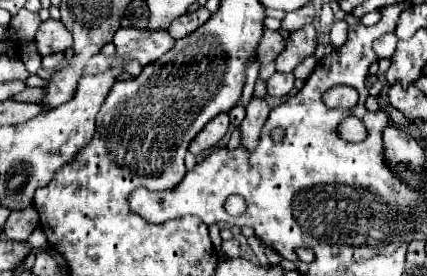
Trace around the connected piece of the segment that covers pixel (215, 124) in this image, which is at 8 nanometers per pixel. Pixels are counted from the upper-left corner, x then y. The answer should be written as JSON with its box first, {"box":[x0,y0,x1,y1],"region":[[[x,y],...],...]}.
{"box":[188,114,230,154],"region":[[[218,114],[218,118],[212,118],[200,132],[198,132],[198,138],[194,138],[194,142],[190,142],[188,150],[192,154],[202,154],[204,150],[208,150],[210,146],[214,146],[218,140],[224,138],[224,134],[228,132],[228,126],[230,126],[230,118],[228,114]]]}

